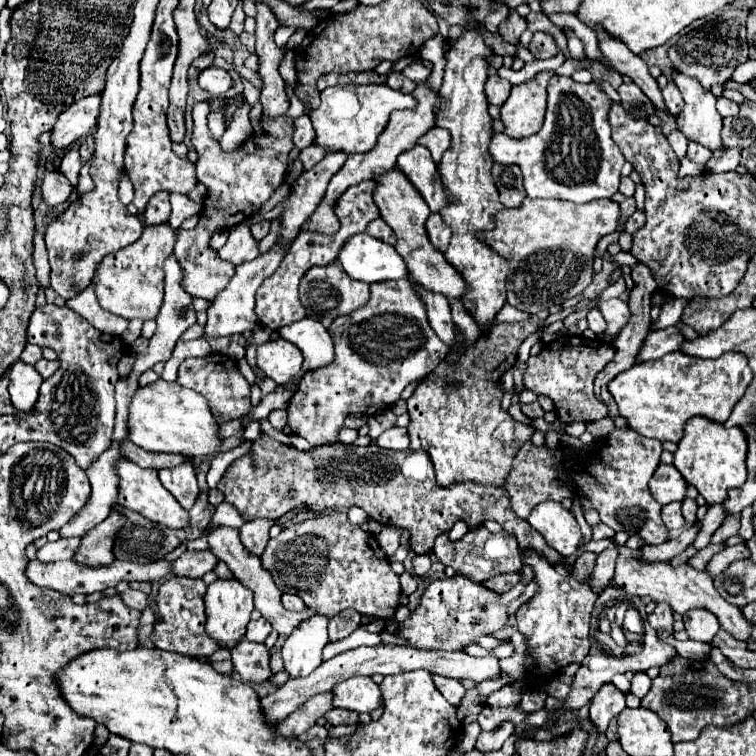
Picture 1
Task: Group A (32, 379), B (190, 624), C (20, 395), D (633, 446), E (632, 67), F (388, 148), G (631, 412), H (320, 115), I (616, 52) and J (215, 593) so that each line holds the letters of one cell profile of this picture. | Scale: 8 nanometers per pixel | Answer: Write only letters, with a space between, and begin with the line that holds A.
A C
B
D
E I
F
G
H
J

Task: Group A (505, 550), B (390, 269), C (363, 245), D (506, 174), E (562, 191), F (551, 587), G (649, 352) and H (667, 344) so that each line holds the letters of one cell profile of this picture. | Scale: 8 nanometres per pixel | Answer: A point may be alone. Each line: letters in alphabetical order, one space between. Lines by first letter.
A
B C
D
E
F
G H

